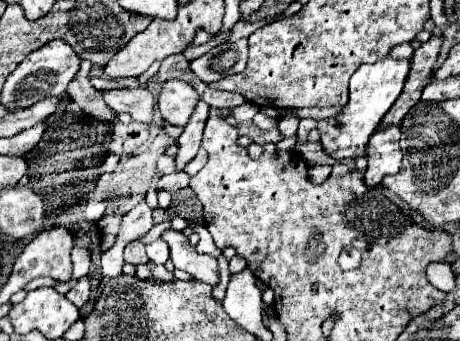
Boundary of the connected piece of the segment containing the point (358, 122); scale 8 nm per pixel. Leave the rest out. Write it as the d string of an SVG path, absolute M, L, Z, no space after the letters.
M387 55L377 63L361 65L353 73L349 103L345 105L341 115L333 119L323 119L319 121L317 127L321 131L321 145L333 159L347 159L347 157L357 157L367 153L369 137L377 131L383 115L391 109L391 105L401 95L409 69L411 69L411 59L393 59L391 55Z

